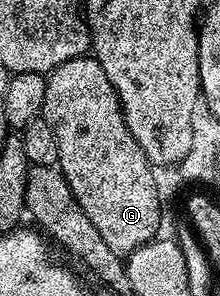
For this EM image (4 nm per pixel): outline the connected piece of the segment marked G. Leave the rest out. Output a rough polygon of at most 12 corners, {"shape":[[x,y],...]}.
{"shape":[[93,55],[46,76],[58,168],[126,258],[160,232],[153,167]]}

